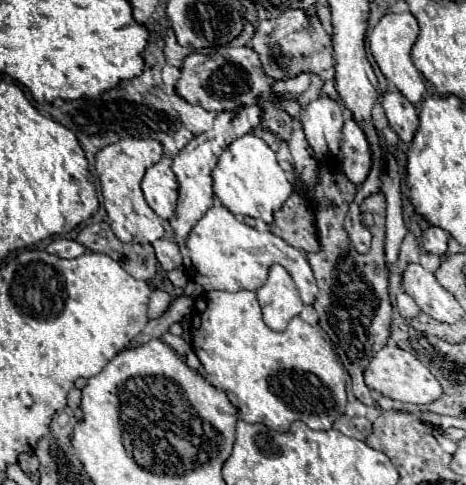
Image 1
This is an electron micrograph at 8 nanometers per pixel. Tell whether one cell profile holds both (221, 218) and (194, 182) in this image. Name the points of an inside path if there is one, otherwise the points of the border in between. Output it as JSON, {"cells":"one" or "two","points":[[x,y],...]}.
{"cells":"two","points":[[179,244],[187,240],[195,223],[212,207],[214,196]]}

